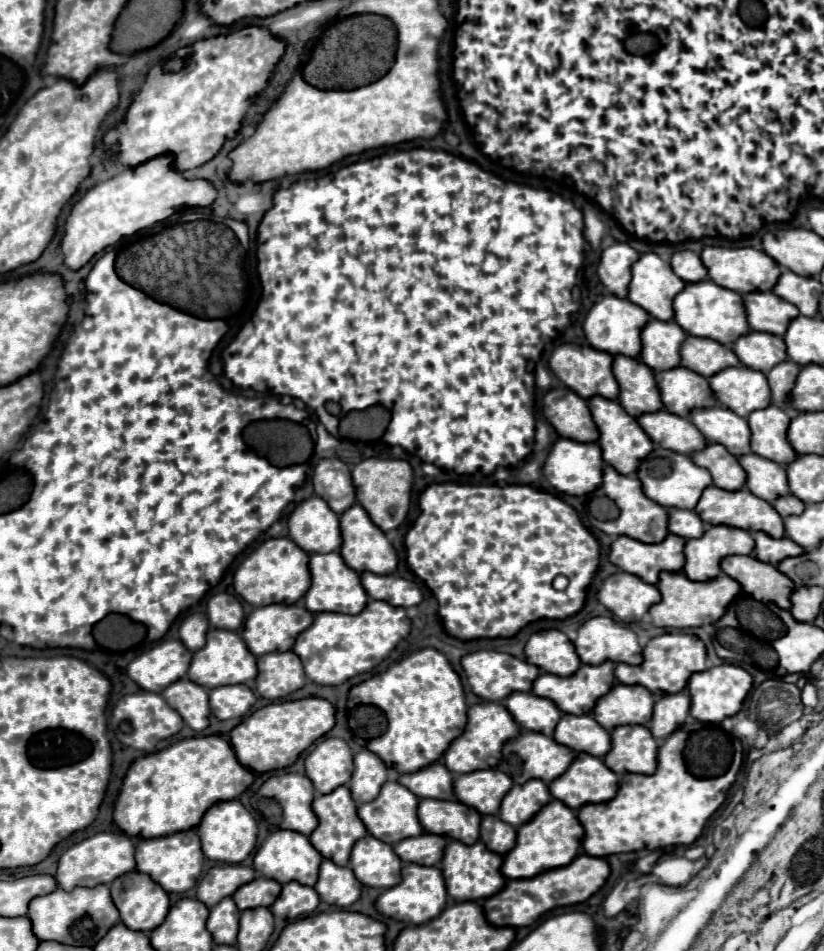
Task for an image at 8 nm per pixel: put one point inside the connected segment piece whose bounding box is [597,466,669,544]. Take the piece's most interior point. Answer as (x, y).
(641, 518)

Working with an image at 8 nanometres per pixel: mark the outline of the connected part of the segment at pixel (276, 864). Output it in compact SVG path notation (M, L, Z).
M277 830L265 840L265 844L255 854L253 868L261 876L273 878L281 884L287 884L287 882L295 880L295 882L301 882L305 886L315 886L317 876L319 876L321 860L323 860L323 856L313 848L313 844L309 842L307 836L303 836L299 832L293 832L293 830Z

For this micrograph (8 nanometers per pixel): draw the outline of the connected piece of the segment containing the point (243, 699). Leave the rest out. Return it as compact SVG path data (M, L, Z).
M245 684L219 686L209 692L209 704L219 720L245 716L255 704L255 694Z

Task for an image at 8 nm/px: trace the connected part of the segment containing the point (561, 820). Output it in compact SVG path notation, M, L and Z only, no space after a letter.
M551 800L531 822L517 830L517 844L505 856L501 872L507 878L533 878L545 870L567 866L579 854L583 834L585 830L577 818L577 812L561 800Z

